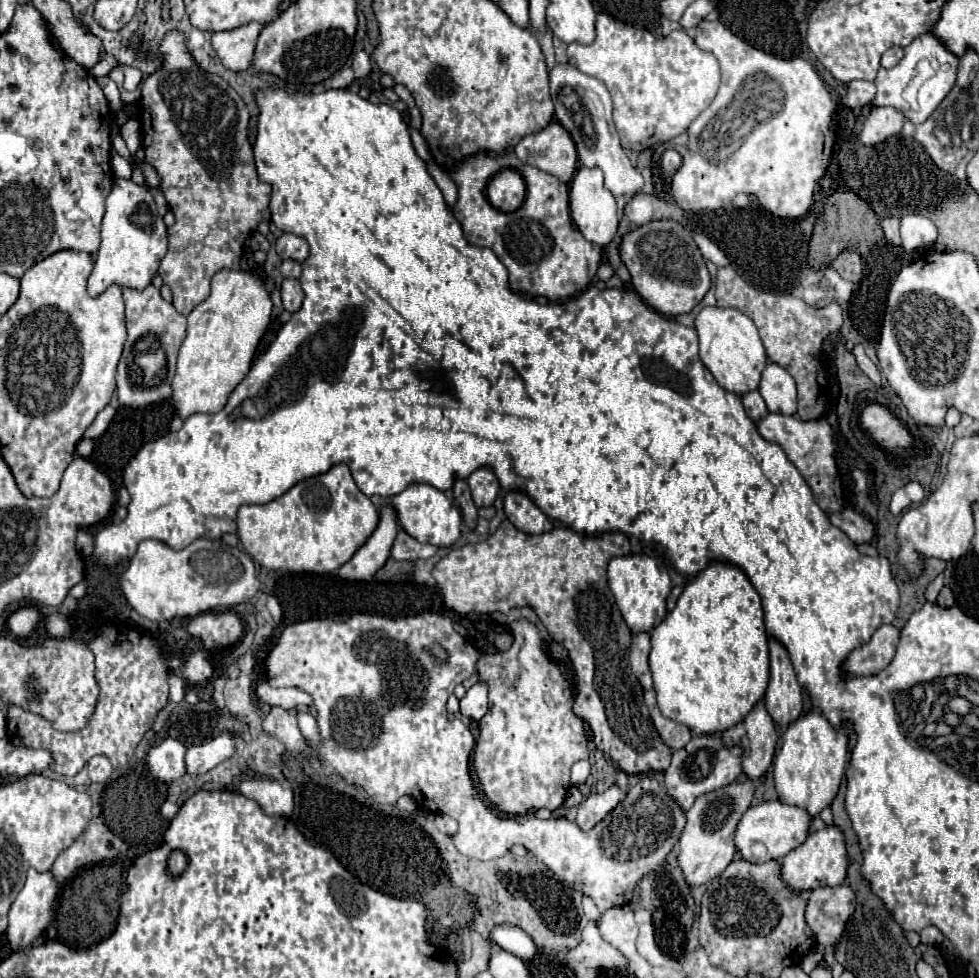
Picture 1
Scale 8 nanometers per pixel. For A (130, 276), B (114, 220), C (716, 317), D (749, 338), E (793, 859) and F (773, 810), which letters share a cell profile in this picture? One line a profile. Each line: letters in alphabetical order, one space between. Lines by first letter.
A B
C D
E
F

